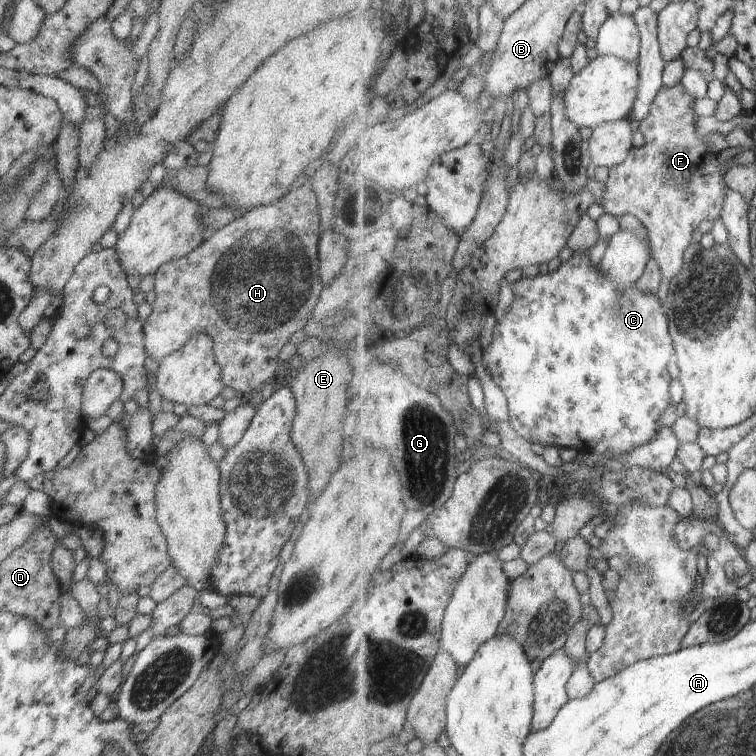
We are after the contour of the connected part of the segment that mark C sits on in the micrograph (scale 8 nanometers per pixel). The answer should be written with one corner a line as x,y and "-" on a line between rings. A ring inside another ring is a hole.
580,250
562,264
558,270
540,274
528,278
522,278
516,282
516,298
506,320
497,323
494,332
493,342
488,346
482,355
484,366
490,372
494,382
505,393
508,400
510,412
510,422
520,434
530,440
530,442
550,445
553,447
574,448
580,453
597,452
599,455
607,457
624,456
630,454
632,450
652,442
658,438
663,427
660,426
660,416
666,412
670,406
670,383
672,376
668,372
668,364
677,360
678,348
674,342
674,334
670,332
670,318
668,306
660,300
660,290
658,292
644,292
640,290
638,284
618,288
604,272
601,264
596,268
589,258
590,250

